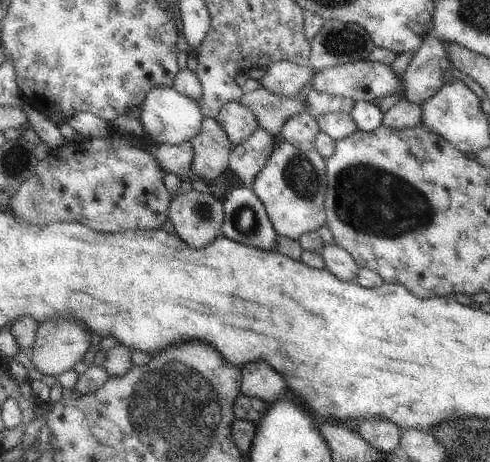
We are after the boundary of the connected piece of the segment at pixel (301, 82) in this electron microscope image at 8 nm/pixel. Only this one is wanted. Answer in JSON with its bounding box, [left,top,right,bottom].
[260,61,317,97]

